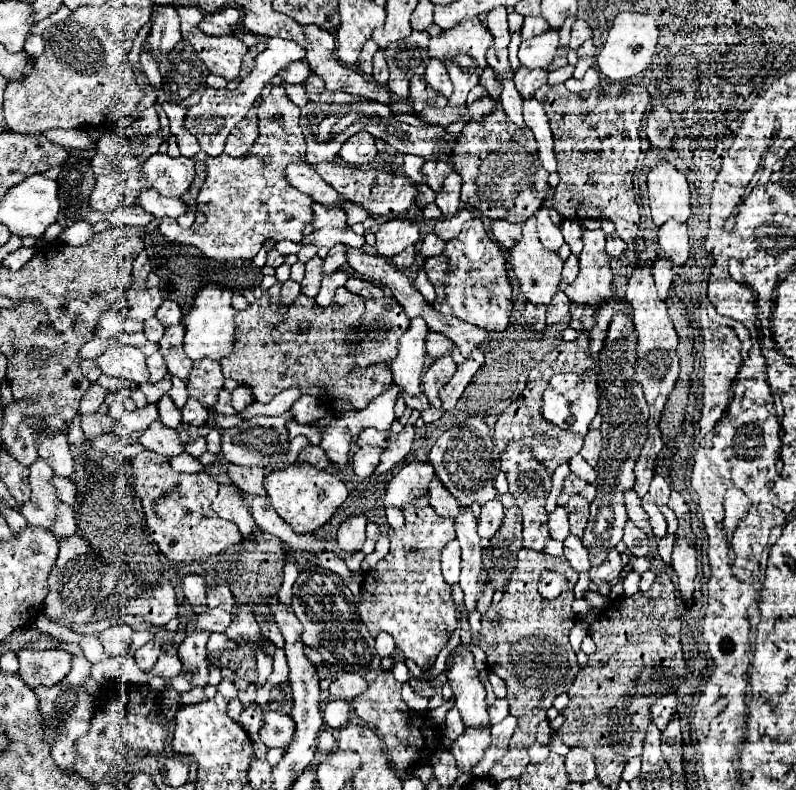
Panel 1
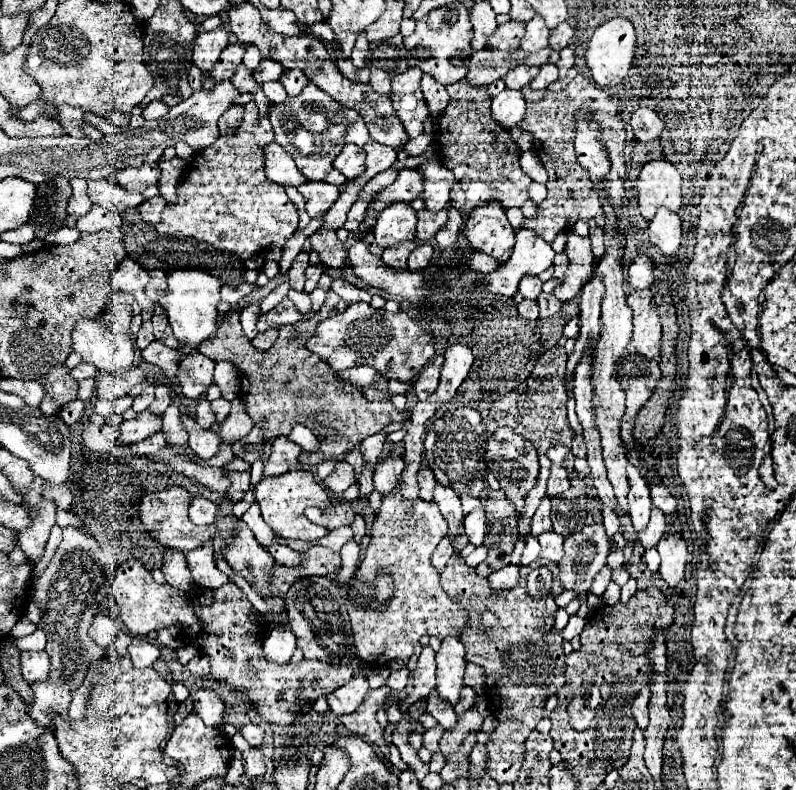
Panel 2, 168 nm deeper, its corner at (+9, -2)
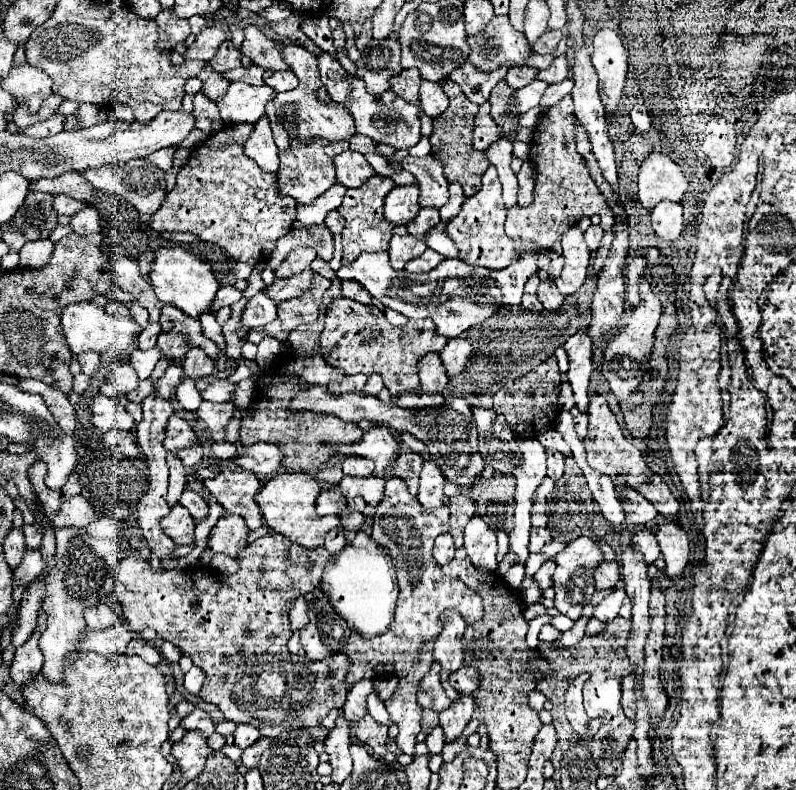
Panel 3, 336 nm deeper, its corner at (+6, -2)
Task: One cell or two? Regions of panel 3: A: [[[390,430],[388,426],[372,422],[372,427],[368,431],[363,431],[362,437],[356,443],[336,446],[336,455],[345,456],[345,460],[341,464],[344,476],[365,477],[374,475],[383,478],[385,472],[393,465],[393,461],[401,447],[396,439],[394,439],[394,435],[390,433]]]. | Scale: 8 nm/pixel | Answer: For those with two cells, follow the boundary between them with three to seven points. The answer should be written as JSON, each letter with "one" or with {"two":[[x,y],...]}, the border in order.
{"A":{"two":[[345,456],[353,454],[369,458],[373,462],[373,474]]}}

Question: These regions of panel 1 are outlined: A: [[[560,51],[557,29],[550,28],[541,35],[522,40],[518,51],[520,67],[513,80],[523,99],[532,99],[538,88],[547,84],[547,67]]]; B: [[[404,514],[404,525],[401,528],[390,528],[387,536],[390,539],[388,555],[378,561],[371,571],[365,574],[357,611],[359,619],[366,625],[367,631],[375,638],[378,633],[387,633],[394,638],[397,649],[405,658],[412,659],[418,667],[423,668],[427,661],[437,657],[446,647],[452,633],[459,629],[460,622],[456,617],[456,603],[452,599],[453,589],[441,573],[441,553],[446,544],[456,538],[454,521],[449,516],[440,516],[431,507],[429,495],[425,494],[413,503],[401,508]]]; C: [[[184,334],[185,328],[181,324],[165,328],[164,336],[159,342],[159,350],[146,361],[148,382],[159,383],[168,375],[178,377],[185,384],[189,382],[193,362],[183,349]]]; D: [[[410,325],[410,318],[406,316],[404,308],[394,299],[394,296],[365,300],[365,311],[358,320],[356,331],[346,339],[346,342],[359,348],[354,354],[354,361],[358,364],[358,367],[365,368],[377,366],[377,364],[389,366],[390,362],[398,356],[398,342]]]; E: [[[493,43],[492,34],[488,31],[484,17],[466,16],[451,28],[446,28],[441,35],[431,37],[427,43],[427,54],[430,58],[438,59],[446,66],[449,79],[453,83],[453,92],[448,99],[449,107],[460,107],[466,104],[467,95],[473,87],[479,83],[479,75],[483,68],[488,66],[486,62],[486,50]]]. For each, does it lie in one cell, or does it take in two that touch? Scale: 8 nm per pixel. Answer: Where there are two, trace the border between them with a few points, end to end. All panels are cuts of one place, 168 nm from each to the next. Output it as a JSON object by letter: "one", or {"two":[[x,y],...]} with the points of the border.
{"A":{"two":[[520,66],[533,68],[546,70]]},"B":"one","C":{"two":[[160,349],[165,362],[169,374]]},"D":"one","E":"one"}

